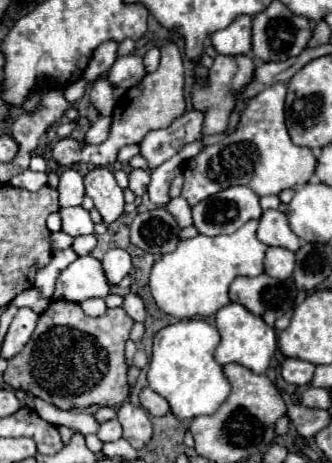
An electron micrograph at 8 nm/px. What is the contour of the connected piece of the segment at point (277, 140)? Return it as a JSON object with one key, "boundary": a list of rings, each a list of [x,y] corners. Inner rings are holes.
{"boundary":[[[275,83],[263,89],[253,99],[245,101],[237,129],[223,141],[201,149],[183,167],[183,189],[181,197],[193,207],[199,201],[219,193],[221,189],[233,185],[251,187],[257,195],[277,195],[283,189],[293,189],[297,185],[309,183],[315,173],[315,157],[309,149],[293,145],[283,115],[287,85]]]}

